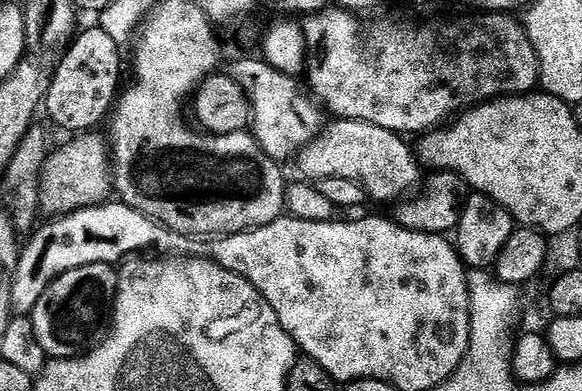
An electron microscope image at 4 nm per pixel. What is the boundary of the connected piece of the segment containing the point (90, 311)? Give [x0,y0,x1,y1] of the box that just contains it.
[29,263,119,360]

